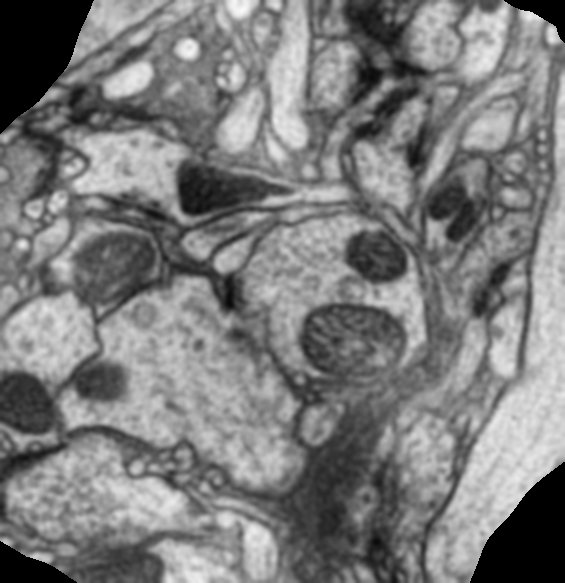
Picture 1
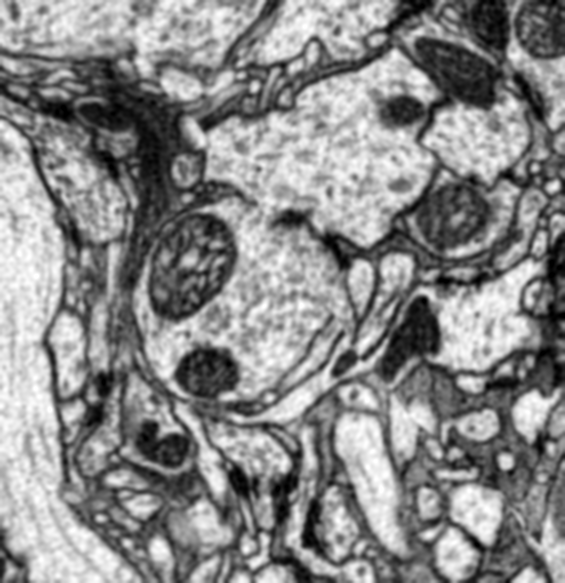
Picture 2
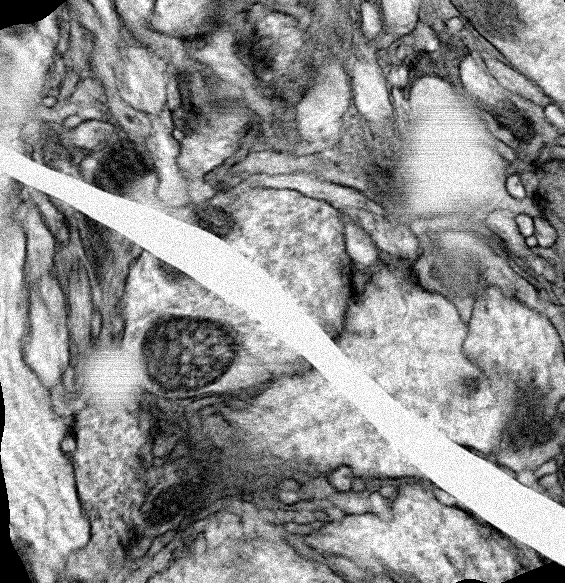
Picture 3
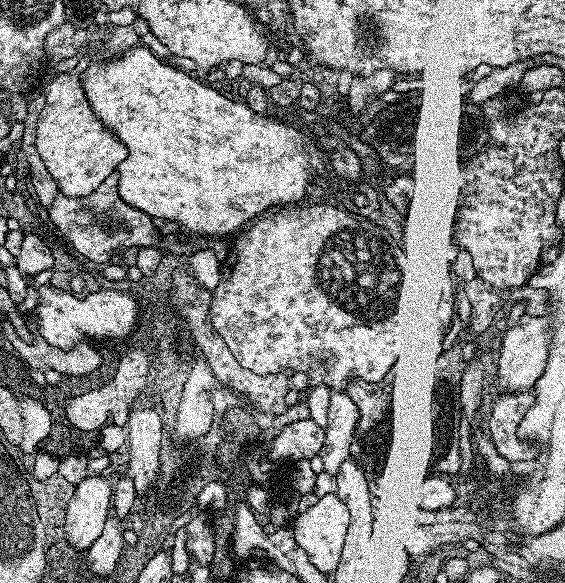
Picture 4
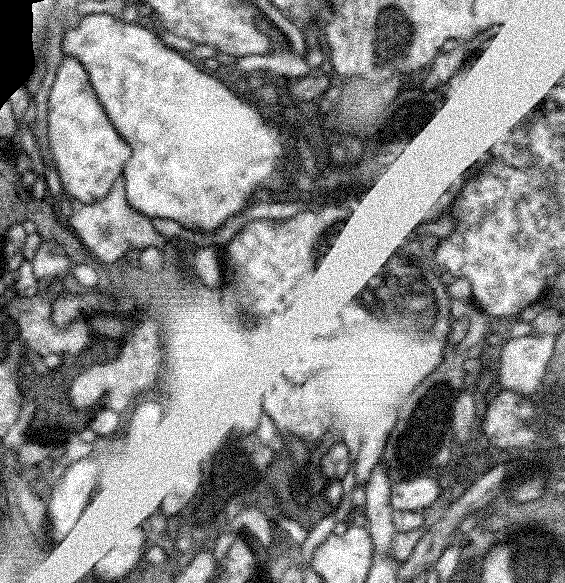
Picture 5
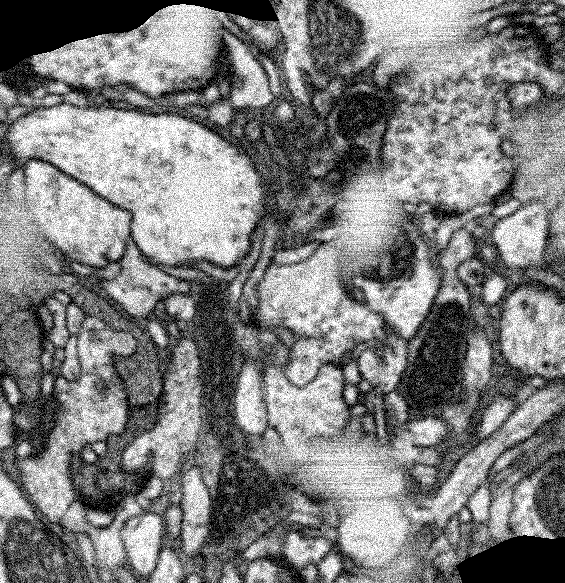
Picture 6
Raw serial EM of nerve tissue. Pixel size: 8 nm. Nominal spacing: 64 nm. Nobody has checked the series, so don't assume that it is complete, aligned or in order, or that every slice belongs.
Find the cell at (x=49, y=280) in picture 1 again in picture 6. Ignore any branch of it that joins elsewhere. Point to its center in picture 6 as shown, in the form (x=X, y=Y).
(x=141, y=284)

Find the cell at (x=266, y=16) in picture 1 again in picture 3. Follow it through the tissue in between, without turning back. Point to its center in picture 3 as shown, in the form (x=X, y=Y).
(x=370, y=18)

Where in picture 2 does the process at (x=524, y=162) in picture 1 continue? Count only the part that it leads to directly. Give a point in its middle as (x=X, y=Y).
(x=144, y=504)

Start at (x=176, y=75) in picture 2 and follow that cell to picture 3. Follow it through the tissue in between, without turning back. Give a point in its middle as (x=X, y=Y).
(x=223, y=524)

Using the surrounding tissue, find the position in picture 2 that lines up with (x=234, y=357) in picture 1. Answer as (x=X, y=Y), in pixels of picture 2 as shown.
(x=292, y=202)

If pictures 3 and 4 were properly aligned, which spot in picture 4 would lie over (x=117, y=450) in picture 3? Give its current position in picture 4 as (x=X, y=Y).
(x=502, y=218)

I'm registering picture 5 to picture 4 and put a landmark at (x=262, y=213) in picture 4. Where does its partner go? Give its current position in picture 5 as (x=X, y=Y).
(x=249, y=212)

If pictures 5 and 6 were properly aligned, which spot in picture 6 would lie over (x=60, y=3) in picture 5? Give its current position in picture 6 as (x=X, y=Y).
(x=5, y=110)

